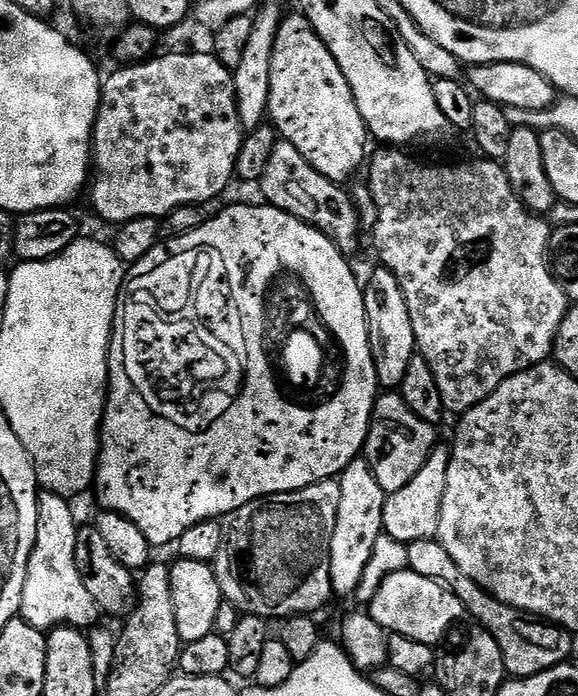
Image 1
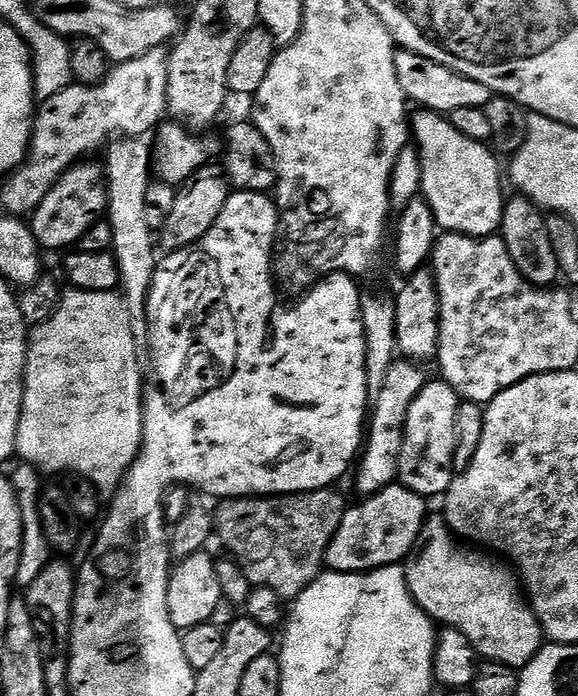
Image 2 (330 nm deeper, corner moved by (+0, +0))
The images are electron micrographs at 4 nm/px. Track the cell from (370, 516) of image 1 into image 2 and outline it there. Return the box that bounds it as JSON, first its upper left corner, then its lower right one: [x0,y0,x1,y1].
[354,358,426,498]

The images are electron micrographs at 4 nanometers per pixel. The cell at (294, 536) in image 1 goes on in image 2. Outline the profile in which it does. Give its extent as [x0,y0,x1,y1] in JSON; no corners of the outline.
[214,487,346,601]

